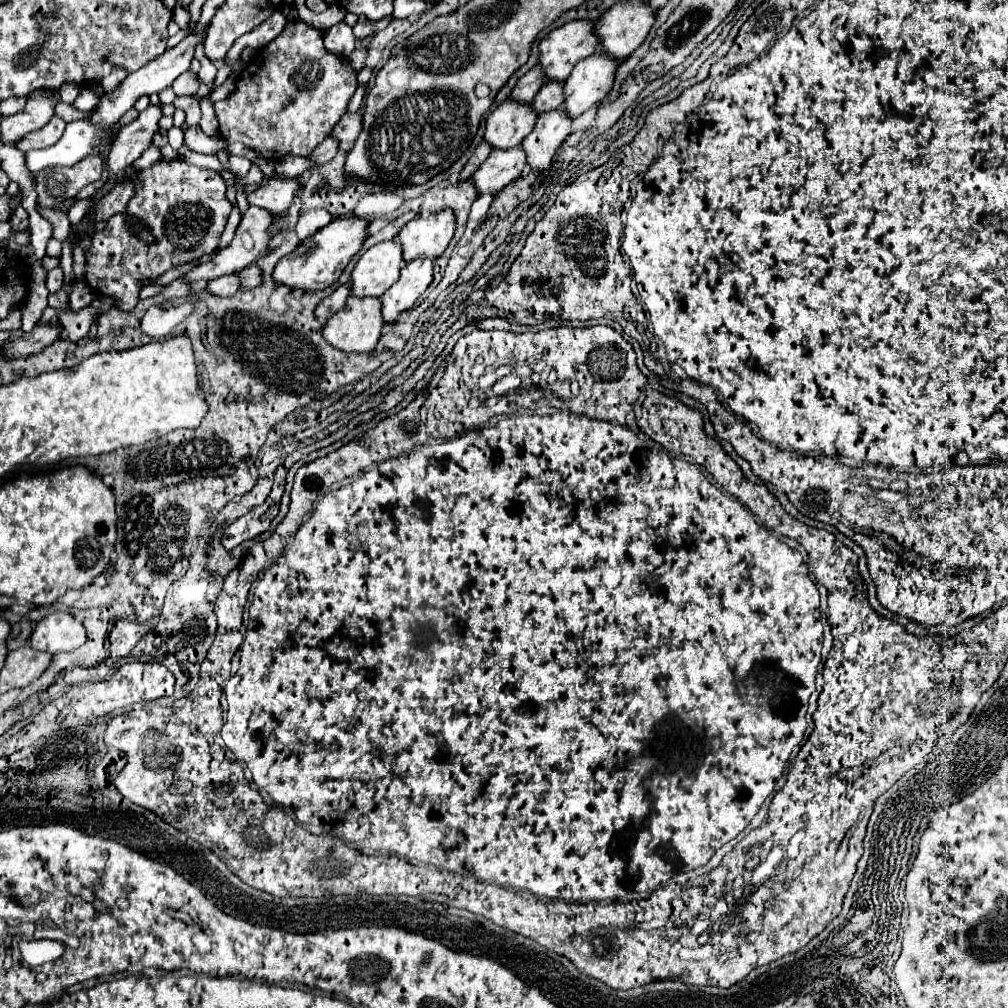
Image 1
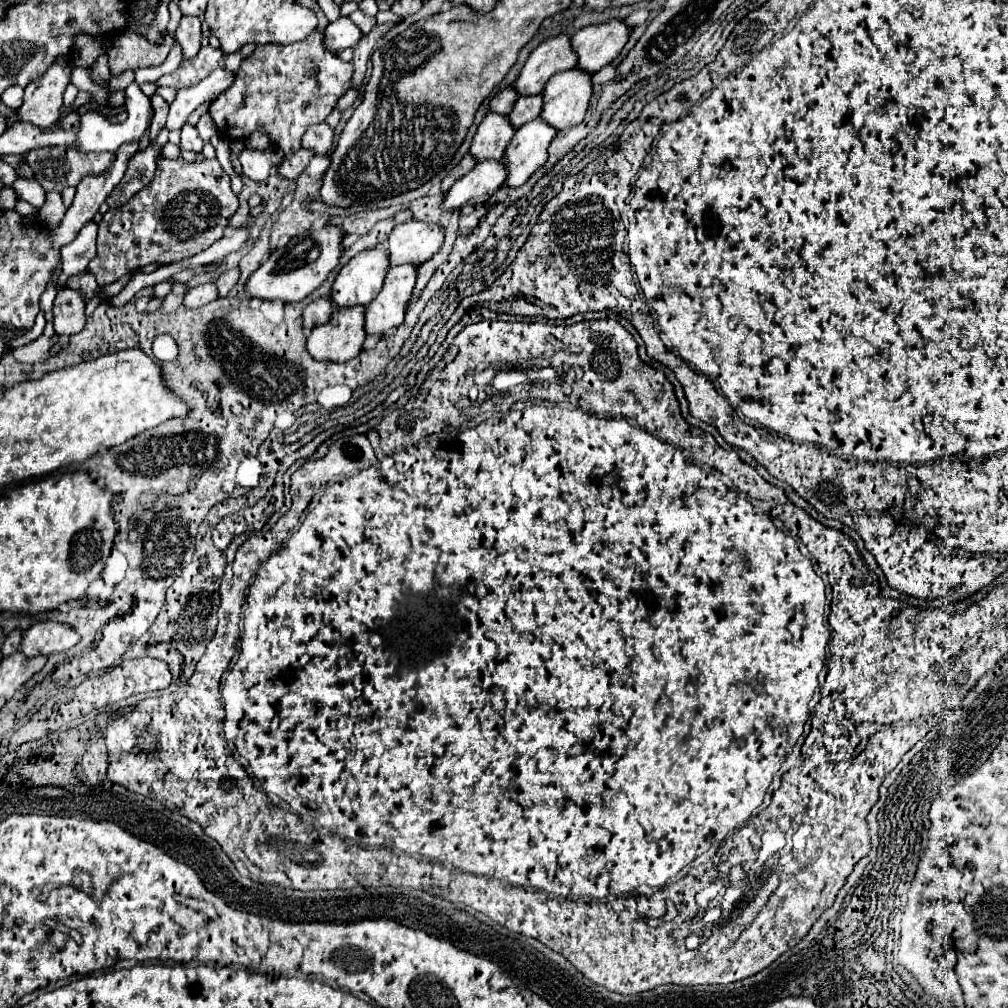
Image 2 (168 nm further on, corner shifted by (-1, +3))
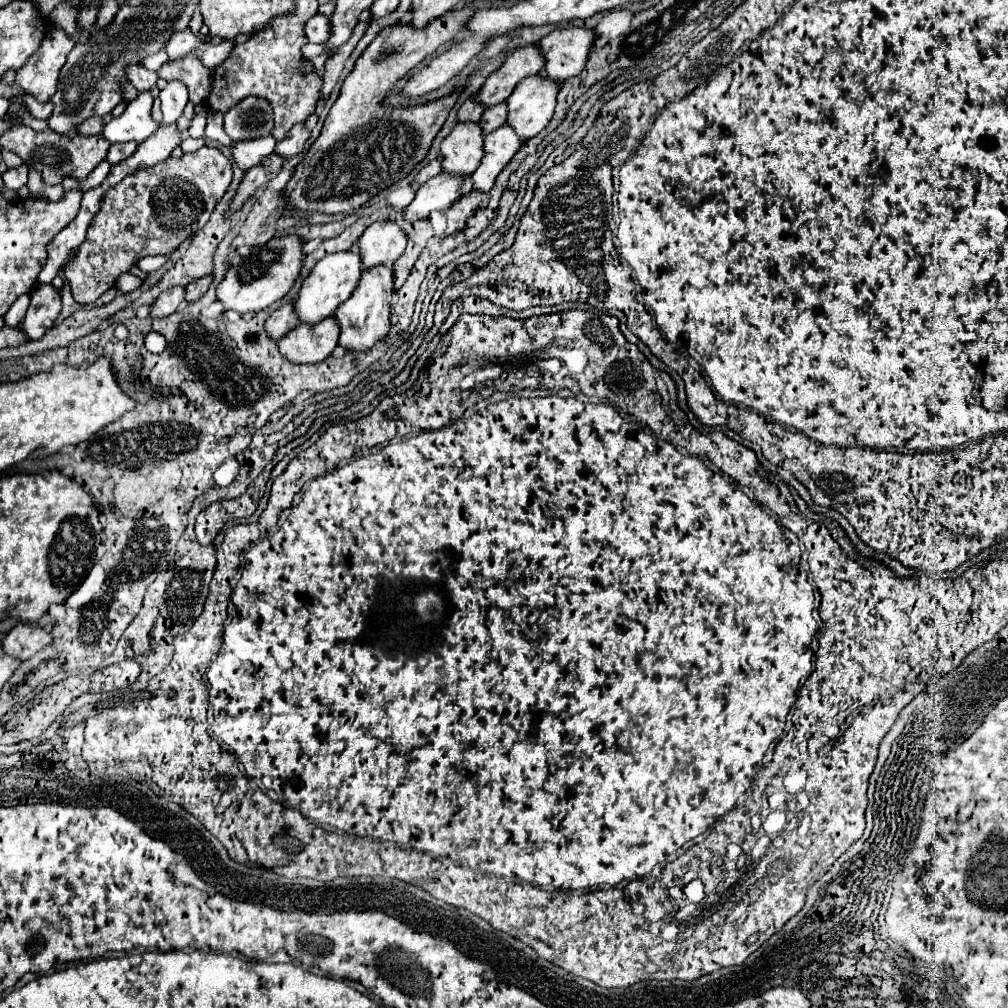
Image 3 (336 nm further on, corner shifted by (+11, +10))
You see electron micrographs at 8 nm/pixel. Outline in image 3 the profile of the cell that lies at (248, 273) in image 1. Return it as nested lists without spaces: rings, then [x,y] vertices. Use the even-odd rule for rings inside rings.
[[[206,274],[206,276],[198,278],[198,280],[194,280],[192,284],[188,284],[186,286],[186,302],[198,300],[202,294],[206,294],[210,284],[212,284],[212,274]]]

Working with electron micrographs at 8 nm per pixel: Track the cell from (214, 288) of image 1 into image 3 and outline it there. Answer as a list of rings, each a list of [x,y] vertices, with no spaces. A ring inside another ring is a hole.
[[[178,286],[178,288],[172,288],[168,292],[162,292],[158,296],[158,300],[154,302],[154,306],[150,310],[150,316],[152,318],[164,318],[164,316],[176,312],[182,304],[186,304],[184,294],[186,294],[186,288],[184,286]]]

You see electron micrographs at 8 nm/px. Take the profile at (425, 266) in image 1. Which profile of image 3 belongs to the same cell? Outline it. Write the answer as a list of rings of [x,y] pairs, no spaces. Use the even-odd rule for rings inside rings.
[[[372,266],[362,270],[362,280],[356,292],[340,304],[334,312],[340,322],[340,340],[338,344],[348,350],[368,350],[378,340],[382,340],[390,328],[390,298],[394,292],[394,270],[392,266]]]

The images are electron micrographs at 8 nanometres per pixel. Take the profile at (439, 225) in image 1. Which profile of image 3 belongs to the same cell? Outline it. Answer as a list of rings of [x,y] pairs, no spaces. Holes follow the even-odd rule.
[[[378,220],[366,228],[360,236],[360,254],[362,266],[380,266],[394,264],[400,254],[404,254],[408,234],[394,220]]]

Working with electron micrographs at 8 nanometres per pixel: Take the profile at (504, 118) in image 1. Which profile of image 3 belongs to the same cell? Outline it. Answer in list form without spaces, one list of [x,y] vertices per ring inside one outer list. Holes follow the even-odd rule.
[[[460,122],[442,142],[444,172],[470,176],[484,156],[484,134],[478,122]]]

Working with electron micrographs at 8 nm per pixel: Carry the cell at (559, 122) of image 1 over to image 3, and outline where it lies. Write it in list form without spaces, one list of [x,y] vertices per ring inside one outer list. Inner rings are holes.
[[[500,126],[498,130],[484,136],[484,158],[478,170],[472,174],[474,190],[488,192],[496,182],[496,176],[504,170],[504,166],[514,158],[524,140],[508,126]]]

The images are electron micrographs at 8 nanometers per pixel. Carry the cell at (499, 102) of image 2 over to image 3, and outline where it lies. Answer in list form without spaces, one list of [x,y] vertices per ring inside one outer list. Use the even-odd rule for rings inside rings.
[[[472,96],[472,98],[468,98],[468,100],[460,106],[460,110],[458,110],[458,120],[460,120],[460,122],[468,122],[468,120],[478,122],[478,120],[482,118],[484,110],[486,110],[486,106],[480,104],[480,102],[476,102],[476,98]]]

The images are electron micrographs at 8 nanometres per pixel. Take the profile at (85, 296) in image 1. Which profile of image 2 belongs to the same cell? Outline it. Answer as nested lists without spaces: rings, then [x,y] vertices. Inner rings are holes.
[[[60,287],[54,299],[54,331],[56,335],[74,335],[84,329],[84,297],[80,291]]]

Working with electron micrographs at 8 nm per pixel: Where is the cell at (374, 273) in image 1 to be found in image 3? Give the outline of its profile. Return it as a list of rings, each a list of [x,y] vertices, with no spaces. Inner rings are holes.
[[[346,250],[346,252],[336,252],[336,254],[328,254],[324,256],[310,272],[310,276],[304,280],[298,300],[296,300],[296,314],[300,318],[300,322],[304,324],[316,324],[328,316],[332,316],[336,312],[336,308],[346,302],[352,292],[358,288],[360,284],[360,274],[362,274],[362,258],[358,252]]]

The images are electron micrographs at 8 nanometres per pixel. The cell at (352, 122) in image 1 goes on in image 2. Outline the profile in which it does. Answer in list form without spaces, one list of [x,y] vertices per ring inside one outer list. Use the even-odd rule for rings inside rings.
[[[322,123],[316,127],[308,127],[302,139],[302,147],[316,155],[324,155],[332,147],[332,141],[334,141],[334,129]]]

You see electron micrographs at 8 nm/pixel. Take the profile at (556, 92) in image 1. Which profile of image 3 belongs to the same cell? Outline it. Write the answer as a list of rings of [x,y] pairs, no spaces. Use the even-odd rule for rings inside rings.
[[[502,102],[492,108],[486,108],[486,112],[480,118],[480,126],[482,126],[484,134],[488,134],[488,132],[500,128],[506,122],[506,118],[508,118],[508,104]]]

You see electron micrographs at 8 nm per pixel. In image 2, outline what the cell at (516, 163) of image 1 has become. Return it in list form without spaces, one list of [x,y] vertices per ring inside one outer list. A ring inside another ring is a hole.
[[[494,159],[480,161],[468,175],[460,177],[450,187],[450,191],[442,201],[442,207],[448,211],[454,211],[464,205],[480,205],[494,191],[502,187],[504,179],[506,179],[504,161],[494,161]]]

